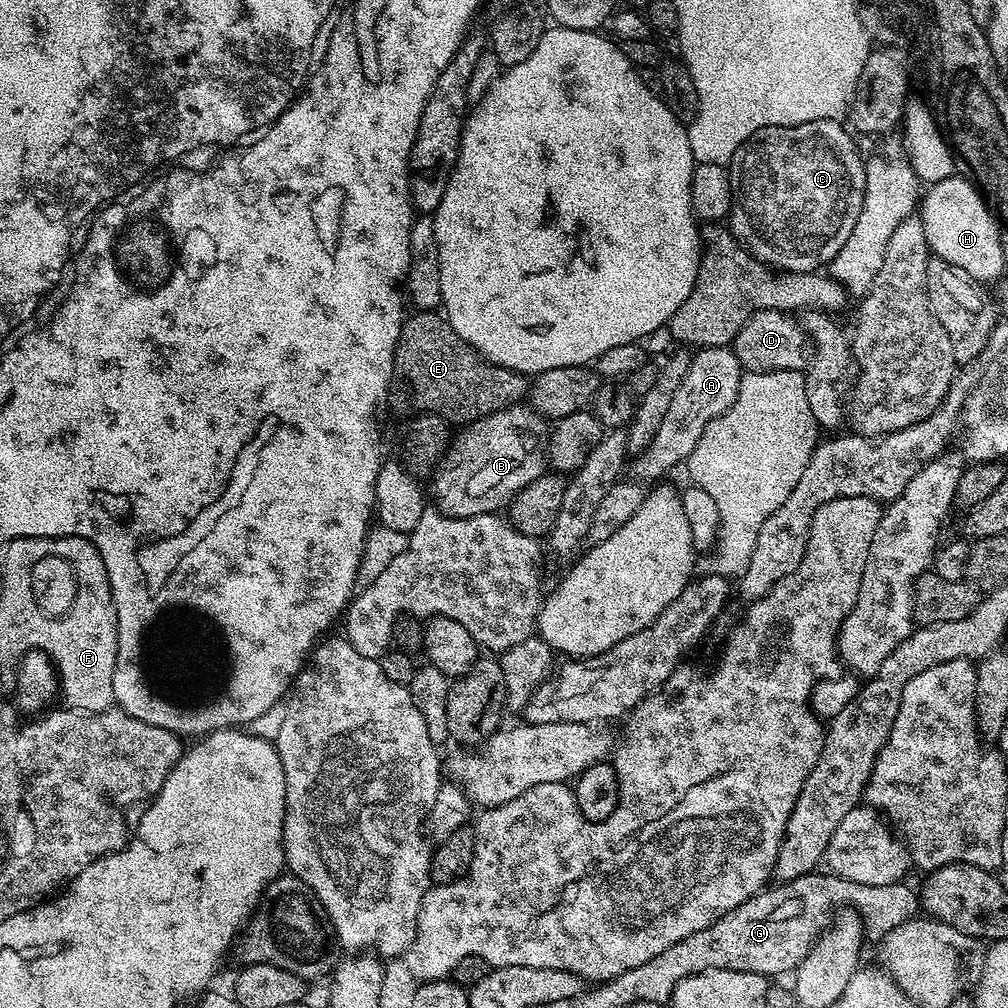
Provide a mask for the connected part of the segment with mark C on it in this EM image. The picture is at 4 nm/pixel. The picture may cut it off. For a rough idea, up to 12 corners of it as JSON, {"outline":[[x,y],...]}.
{"outline":[[837,120],[758,130],[730,158],[730,229],[815,272],[862,210]]}

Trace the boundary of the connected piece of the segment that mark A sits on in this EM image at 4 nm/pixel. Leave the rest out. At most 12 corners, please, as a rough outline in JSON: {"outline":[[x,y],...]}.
{"outline":[[731,347],[703,348],[646,450],[640,482],[685,463],[702,430],[738,398]]}

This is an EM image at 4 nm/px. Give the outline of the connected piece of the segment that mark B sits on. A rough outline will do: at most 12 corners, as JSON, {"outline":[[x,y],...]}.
{"outline":[[518,403],[457,431],[431,473],[447,516],[507,509],[545,475]]}

